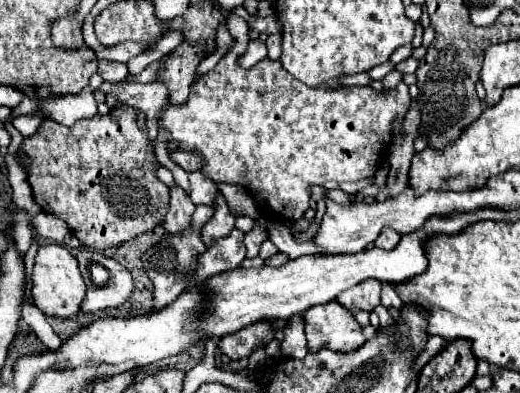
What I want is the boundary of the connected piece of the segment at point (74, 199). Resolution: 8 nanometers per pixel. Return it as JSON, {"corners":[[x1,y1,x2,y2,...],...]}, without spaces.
{"corners":[[111,110,107,116,97,114,97,116,91,118,91,120,81,120,81,122,77,122,77,124,73,124,71,128,67,128,67,126,63,126,63,124,51,120,51,118,43,118,39,130,37,130,31,138,25,138,23,144,21,144,21,150,31,158,31,170,29,170,29,174,27,174,27,180,29,180,29,184,31,184,35,202,41,206,43,212,55,214,55,216,59,216,61,220,65,220,67,226,69,226,69,230,71,230,71,232,79,238,79,242,81,242,83,246,87,246,87,248,107,250,107,248,119,246,119,244,123,244,123,242,127,242,127,240,131,240,131,238,135,238,135,236,139,236,139,234,143,234,143,232,147,232,147,230,153,230,155,226,163,224,163,220,165,220,165,212,167,212,167,208,169,208,169,188,157,178,157,166,159,166,159,164,157,164,157,158,153,158,153,154,151,154,151,150,149,150,149,138,137,128,135,118,137,118,137,112,135,112,135,110]]}

